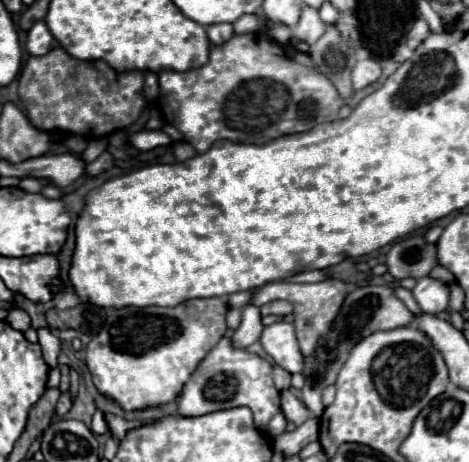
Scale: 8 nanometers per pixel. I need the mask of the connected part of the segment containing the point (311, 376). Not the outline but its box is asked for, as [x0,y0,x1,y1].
[301,286,413,416]

